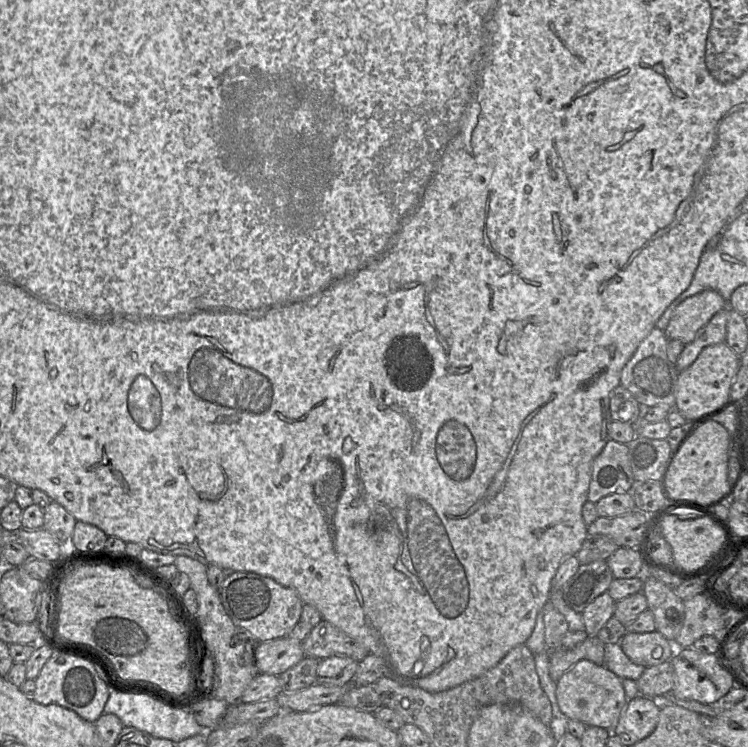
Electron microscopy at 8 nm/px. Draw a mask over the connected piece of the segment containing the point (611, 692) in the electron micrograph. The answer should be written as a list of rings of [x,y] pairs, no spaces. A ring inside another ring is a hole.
[[[583,659],[557,681],[556,698],[561,712],[568,718],[612,731],[628,699],[622,679],[603,665]]]

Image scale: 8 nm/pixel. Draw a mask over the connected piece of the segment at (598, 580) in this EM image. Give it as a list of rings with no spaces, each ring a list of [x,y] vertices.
[[[606,560],[580,565],[562,588],[563,599],[574,611],[582,613],[595,598],[608,591],[613,579]]]

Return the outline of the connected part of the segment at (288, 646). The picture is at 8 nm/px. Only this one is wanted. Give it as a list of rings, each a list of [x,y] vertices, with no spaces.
[[[282,637],[258,643],[254,658],[259,673],[278,676],[297,664],[305,657],[301,642]]]

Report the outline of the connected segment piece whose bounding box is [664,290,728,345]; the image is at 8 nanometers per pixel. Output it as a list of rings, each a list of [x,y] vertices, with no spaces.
[[[704,290],[688,297],[675,309],[665,335],[689,344],[716,313],[727,307],[728,302],[715,290]]]

